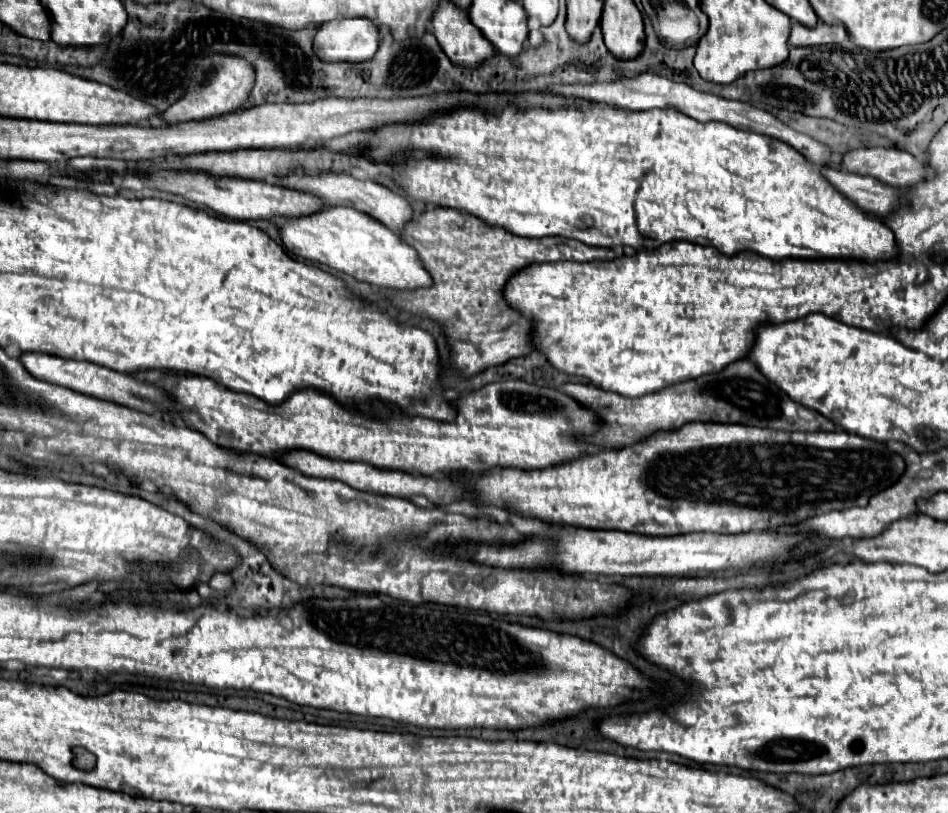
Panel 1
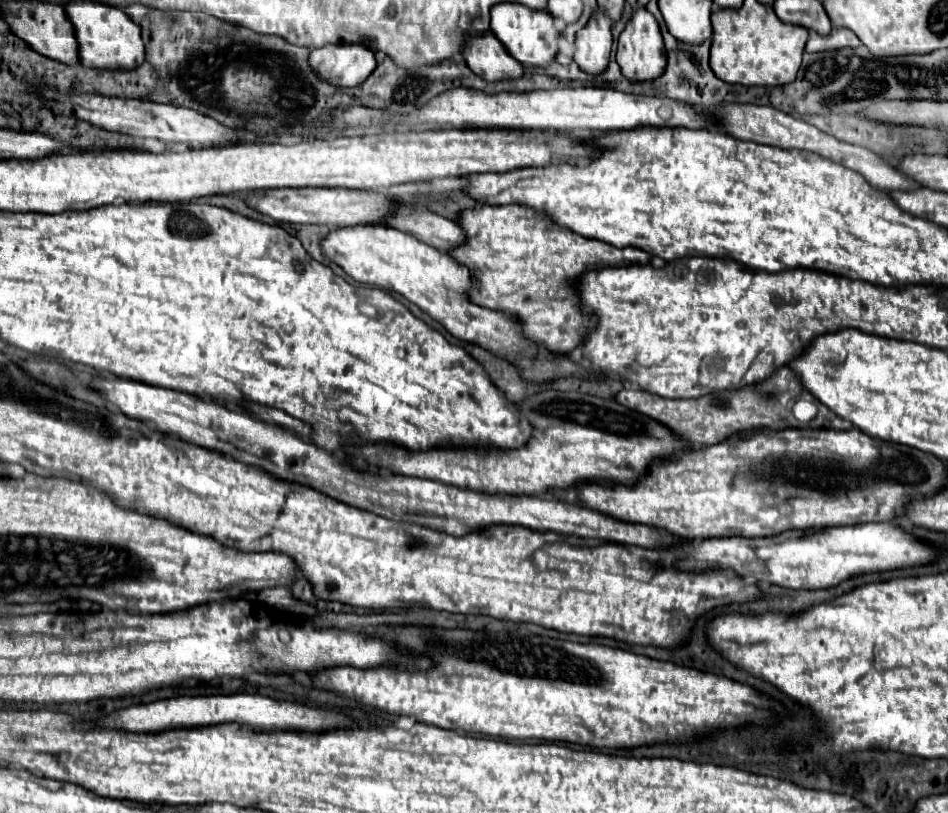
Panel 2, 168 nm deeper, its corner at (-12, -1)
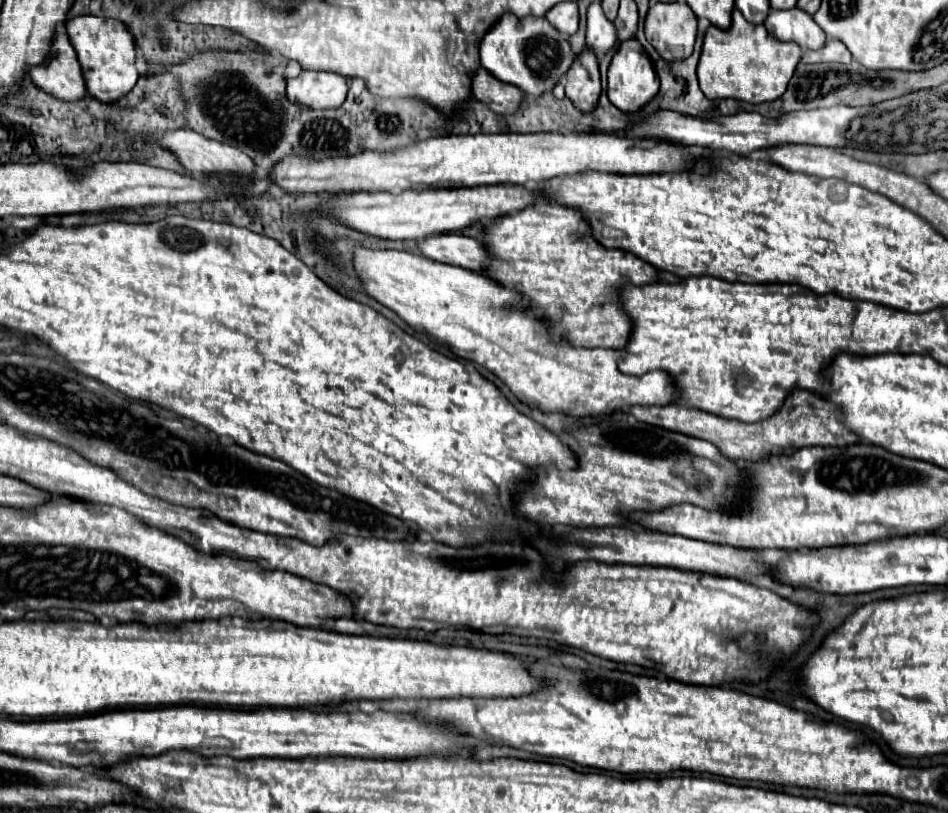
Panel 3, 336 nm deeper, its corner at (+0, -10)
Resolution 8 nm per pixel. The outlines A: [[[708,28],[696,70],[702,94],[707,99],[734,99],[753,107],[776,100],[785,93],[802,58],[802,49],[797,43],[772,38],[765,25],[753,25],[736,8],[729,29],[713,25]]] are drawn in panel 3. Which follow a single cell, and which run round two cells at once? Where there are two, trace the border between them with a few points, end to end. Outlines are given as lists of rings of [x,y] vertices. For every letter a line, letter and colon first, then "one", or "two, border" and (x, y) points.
A: one

